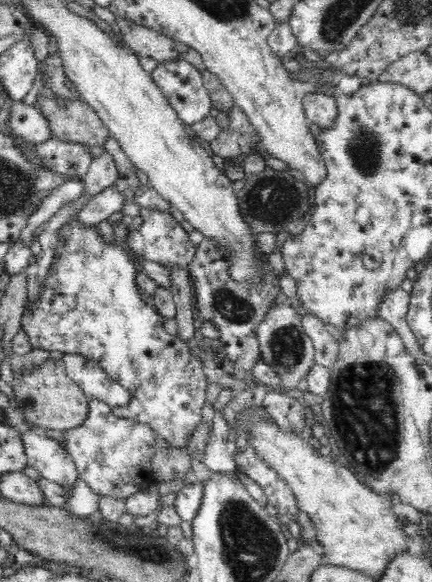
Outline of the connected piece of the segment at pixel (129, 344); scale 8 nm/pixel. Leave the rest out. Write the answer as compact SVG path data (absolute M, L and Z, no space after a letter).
M76 218L69 226L64 228L61 233L62 246L56 250L54 254L54 260L48 276L46 276L46 289L43 296L40 296L40 302L36 307L32 309L26 309L24 317L21 321L21 326L28 331L28 338L34 349L44 349L50 352L51 350L59 350L65 354L79 354L96 360L103 367L103 371L113 381L119 382L124 388L130 392L130 400L126 406L122 408L114 407L113 411L119 417L127 419L137 420L139 423L147 424L153 432L162 437L170 447L180 448L186 447L190 434L194 432L194 428L201 421L202 418L202 406L204 406L204 398L206 398L206 385L208 380L206 374L204 374L204 368L202 368L202 362L188 346L181 342L181 340L168 334L164 330L164 324L162 323L163 316L152 306L144 304L140 296L138 289L138 283L136 283L138 265L129 253L126 253L121 246L118 246L115 242L107 242L103 236L100 236L96 227L84 229L78 225L78 218Z

